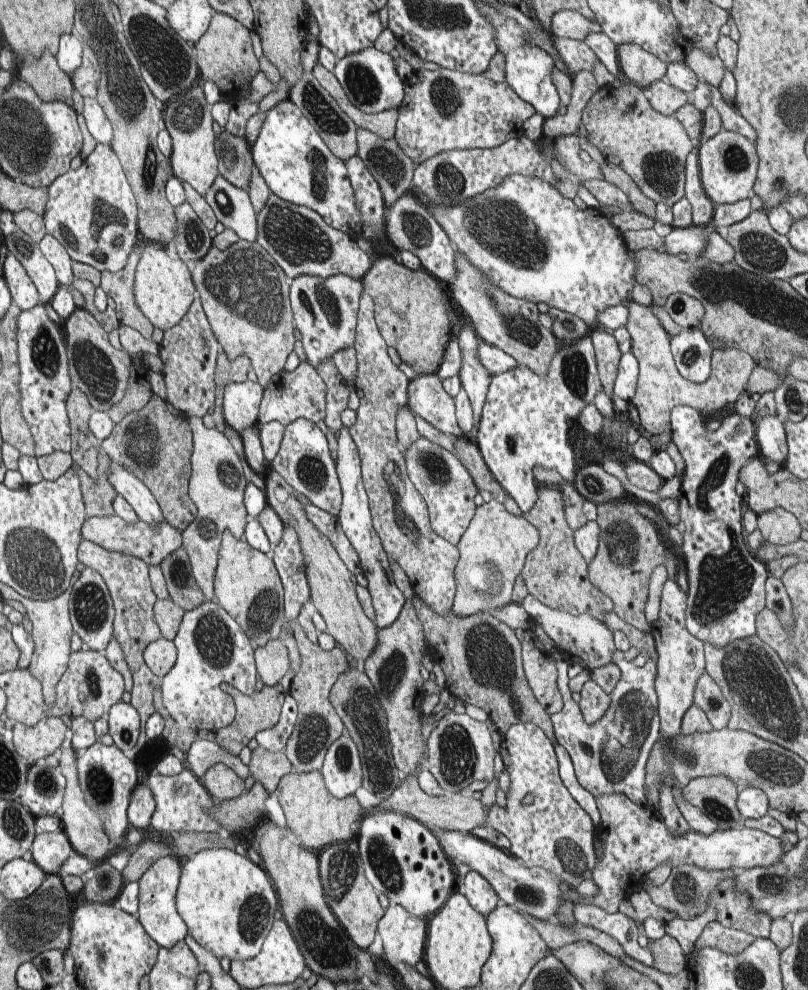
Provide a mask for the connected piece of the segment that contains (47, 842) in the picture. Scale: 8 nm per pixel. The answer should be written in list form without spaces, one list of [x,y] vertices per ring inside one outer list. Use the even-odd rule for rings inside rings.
[[[63,830],[37,834],[31,847],[32,860],[40,865],[44,872],[48,872],[48,875],[58,874],[74,851]]]

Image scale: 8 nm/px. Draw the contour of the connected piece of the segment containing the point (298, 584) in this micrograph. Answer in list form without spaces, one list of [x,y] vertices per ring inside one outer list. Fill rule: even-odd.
[[[284,527],[282,538],[274,548],[274,564],[283,582],[286,622],[296,623],[303,604],[311,598],[305,564],[298,535],[292,527]]]

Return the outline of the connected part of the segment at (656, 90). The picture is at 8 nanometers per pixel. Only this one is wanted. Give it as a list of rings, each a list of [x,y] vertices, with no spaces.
[[[657,80],[646,88],[646,97],[656,112],[670,116],[674,116],[688,100],[684,91],[663,80]]]

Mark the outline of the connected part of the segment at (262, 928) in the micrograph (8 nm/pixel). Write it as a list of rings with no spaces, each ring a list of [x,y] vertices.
[[[204,849],[186,860],[186,864],[182,866],[180,888],[176,896],[178,914],[186,923],[188,934],[219,959],[228,957],[231,961],[243,961],[255,957],[276,921],[274,912],[279,907],[275,886],[266,870],[247,855],[236,853],[235,849]]]

